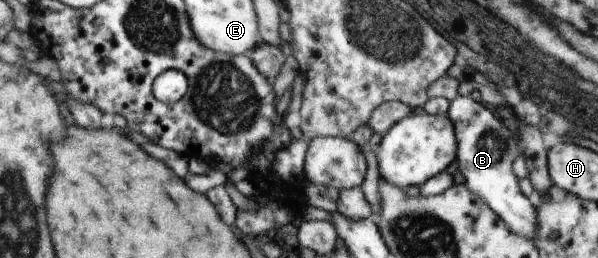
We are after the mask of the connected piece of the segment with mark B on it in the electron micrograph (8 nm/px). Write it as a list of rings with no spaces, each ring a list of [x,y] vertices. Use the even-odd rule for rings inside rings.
[[[470,95],[457,96],[449,102],[448,118],[454,122],[458,138],[458,169],[464,177],[466,189],[486,202],[499,217],[506,222],[511,232],[520,234],[535,242],[538,235],[538,210],[534,199],[528,198],[518,188],[518,178],[512,172],[514,156],[518,154],[518,144],[514,146],[514,134],[504,122],[498,120],[482,102],[472,100]]]

